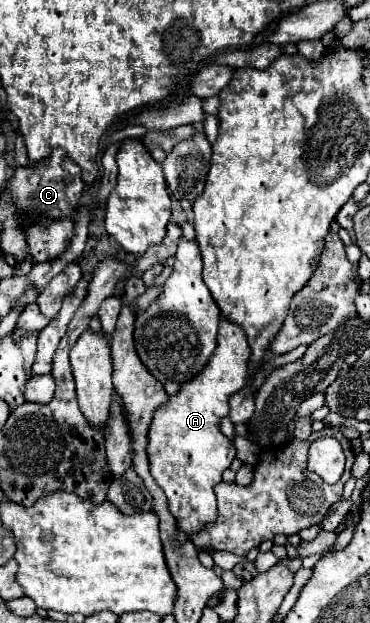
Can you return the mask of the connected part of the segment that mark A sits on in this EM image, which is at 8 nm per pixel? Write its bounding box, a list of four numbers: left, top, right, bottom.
[146,321,250,537]

